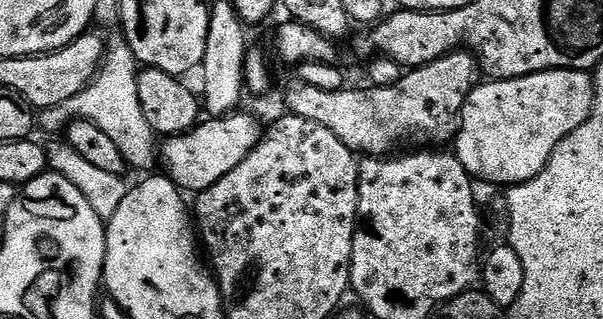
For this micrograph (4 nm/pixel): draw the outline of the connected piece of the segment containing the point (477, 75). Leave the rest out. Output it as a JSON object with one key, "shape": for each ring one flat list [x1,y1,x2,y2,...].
{"shape":[[459,50,436,58,436,62,428,62,419,68,409,69,395,85,383,88,370,86,367,87,367,92,361,92,353,86,347,86,341,92,329,92,301,82,294,82,286,92,285,111,292,116,320,122,320,126,332,130,332,134,336,134,336,138,340,138,340,142,344,142,344,146,348,146,356,154,386,158,397,149,394,148,397,144,402,144,405,140,419,140,422,143,419,145,422,146,449,145,458,133,466,96,472,94,483,76,484,73,478,66,478,59,469,50]]}

